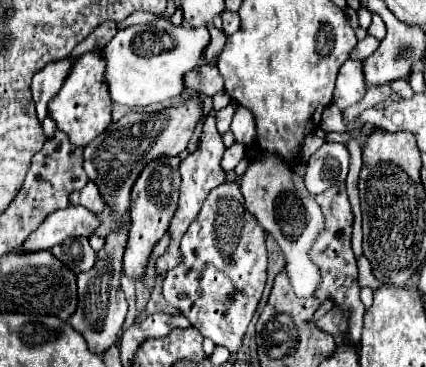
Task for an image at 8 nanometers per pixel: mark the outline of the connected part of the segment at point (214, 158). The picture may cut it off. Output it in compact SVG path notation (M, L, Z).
M209 115L205 121L203 121L203 133L201 133L201 147L191 153L187 159L181 161L179 165L179 171L181 171L181 189L179 189L179 205L177 205L177 211L171 219L171 225L169 225L169 237L171 237L171 243L167 247L167 251L157 259L155 263L155 271L159 275L165 275L169 269L177 267L183 259L181 259L181 251L179 251L179 241L181 237L185 235L185 231L189 229L191 221L197 217L205 197L209 195L211 189L219 187L221 183L225 183L225 173L221 171L219 167L219 161L221 161L221 153L225 153L225 147L223 147L223 141L221 141L221 135L219 131L215 129L215 119Z

